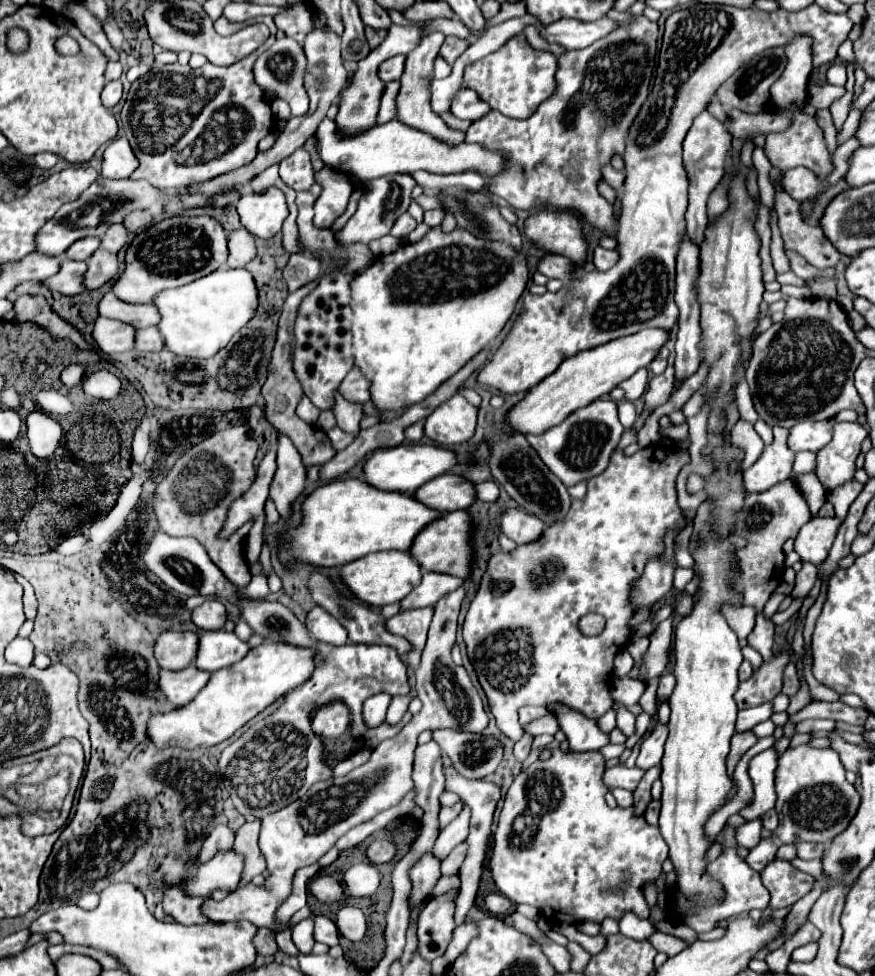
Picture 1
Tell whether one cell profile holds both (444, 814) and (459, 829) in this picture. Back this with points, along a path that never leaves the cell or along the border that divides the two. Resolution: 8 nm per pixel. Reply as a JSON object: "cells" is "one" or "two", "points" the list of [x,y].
{"cells":"two","points":[[440,830],[448,827],[449,823],[452,823],[459,816],[464,805]]}

